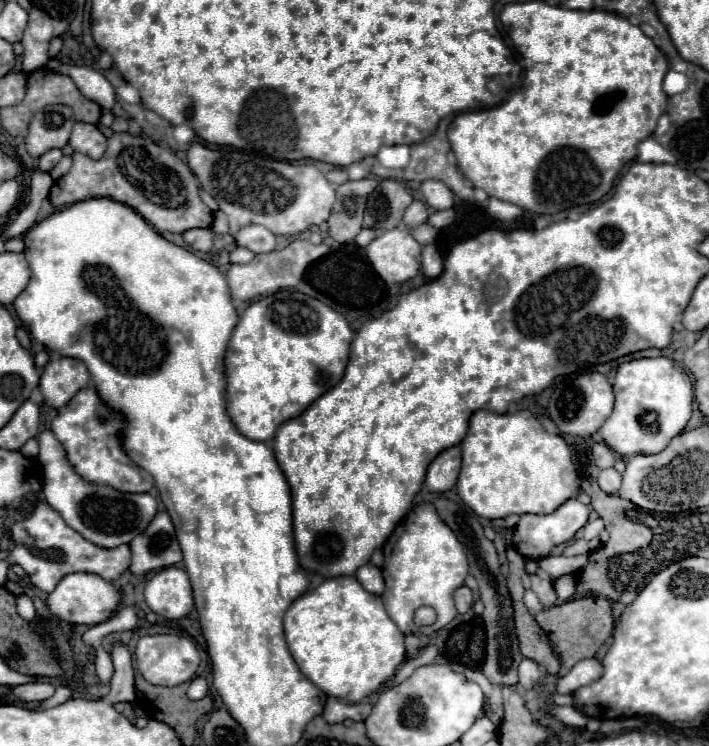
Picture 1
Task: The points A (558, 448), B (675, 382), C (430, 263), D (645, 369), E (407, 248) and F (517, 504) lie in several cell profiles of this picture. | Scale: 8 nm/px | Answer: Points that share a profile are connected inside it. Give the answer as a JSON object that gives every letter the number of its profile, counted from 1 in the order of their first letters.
{"A":1,"B":2,"C":3,"D":2,"E":4,"F":1}

